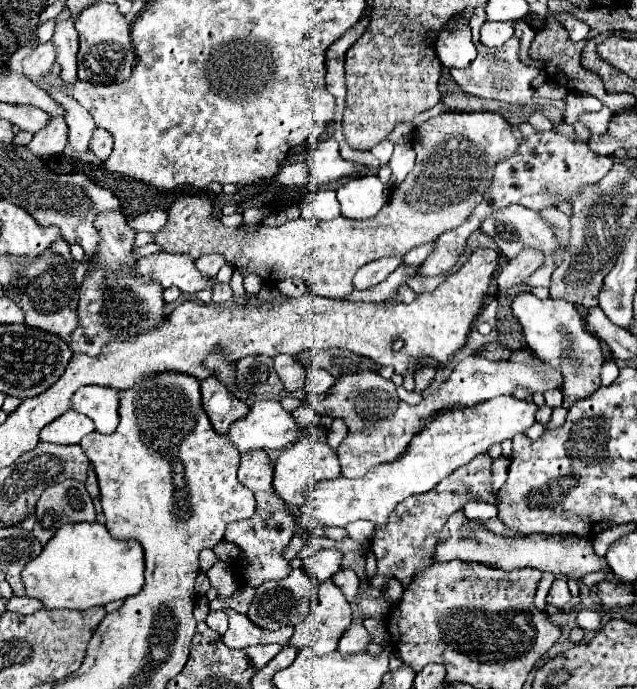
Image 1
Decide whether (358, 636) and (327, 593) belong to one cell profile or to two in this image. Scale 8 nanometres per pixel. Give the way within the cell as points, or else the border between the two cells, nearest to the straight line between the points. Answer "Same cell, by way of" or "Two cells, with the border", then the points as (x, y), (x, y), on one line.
Two cells, with the border (337, 651), (338, 642), (342, 639), (342, 636), (345, 635), (347, 631), (349, 631), (350, 626), (353, 624), (353, 621), (355, 619)

